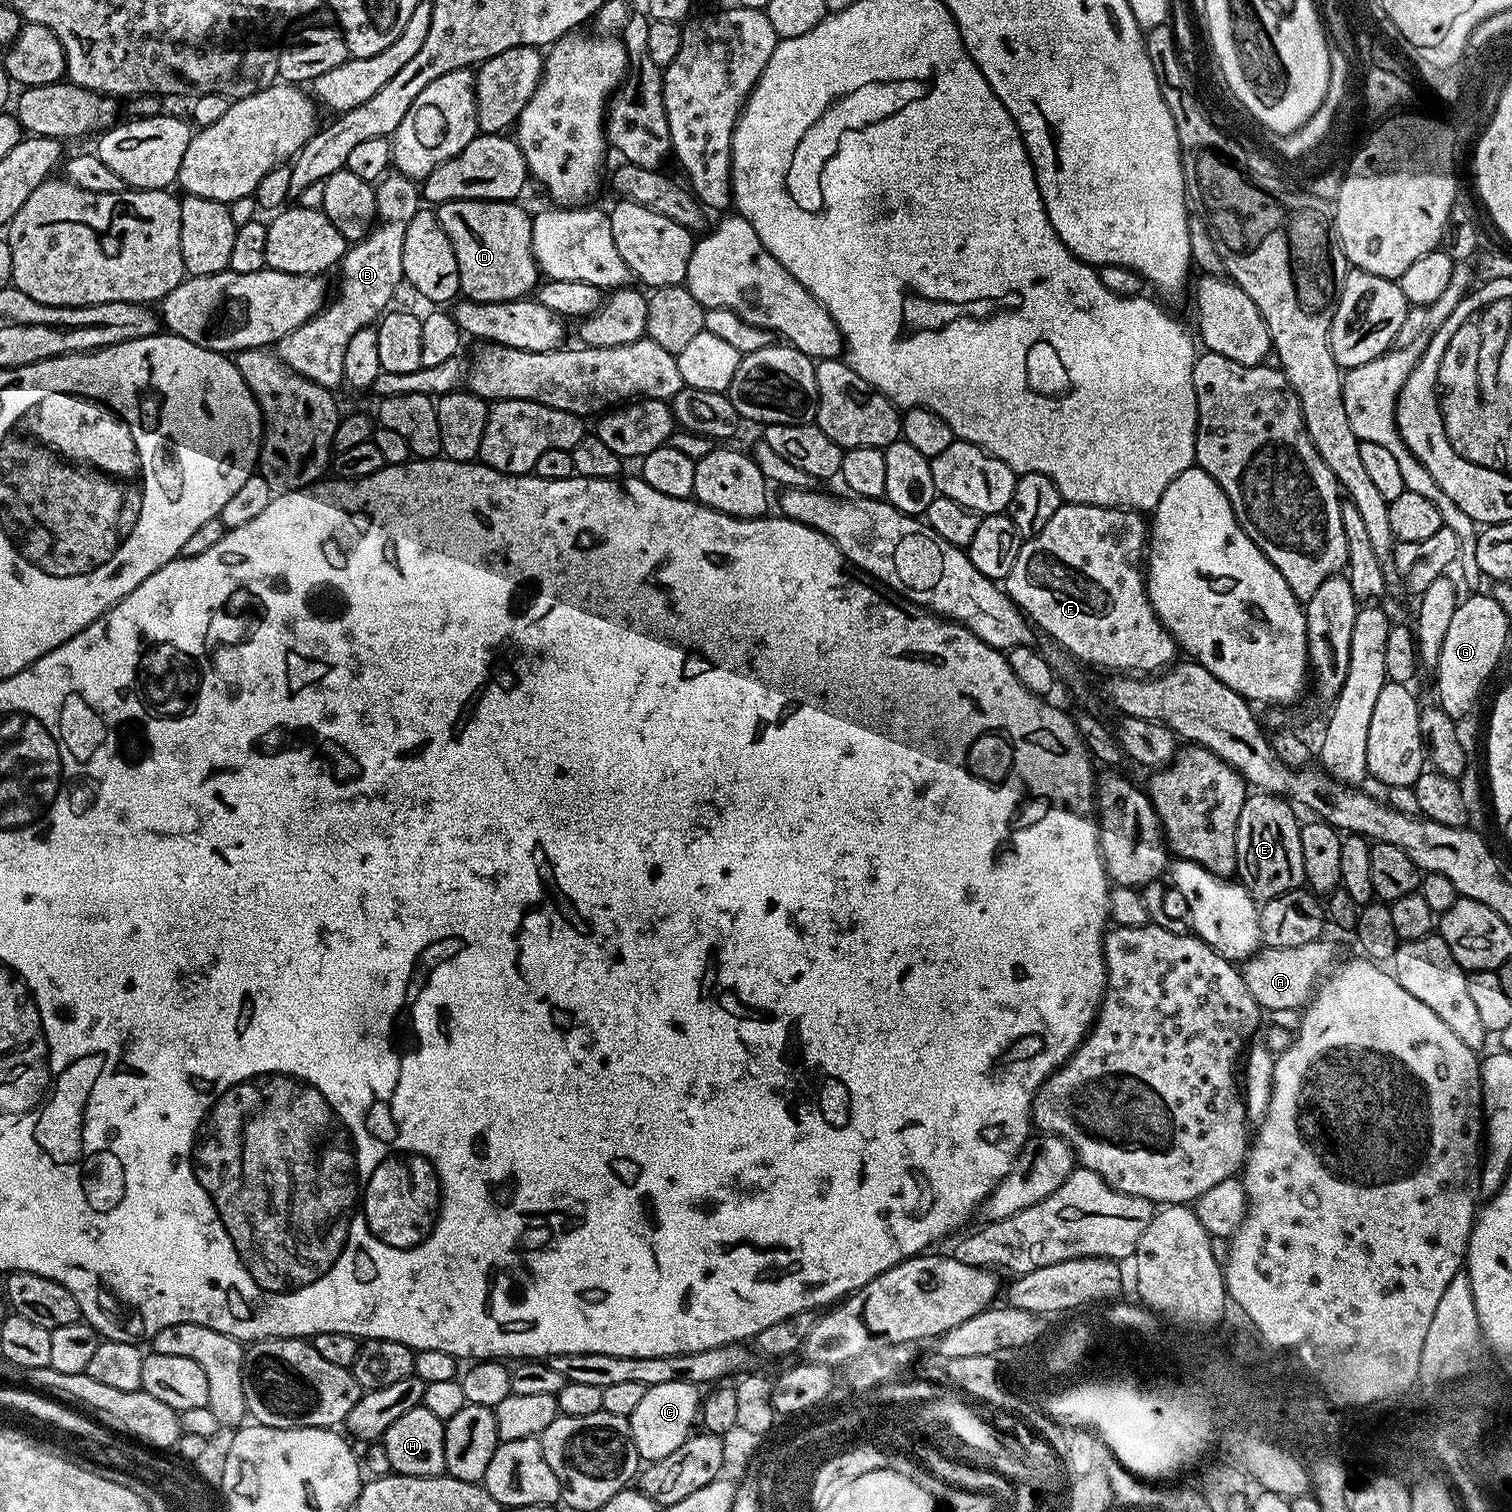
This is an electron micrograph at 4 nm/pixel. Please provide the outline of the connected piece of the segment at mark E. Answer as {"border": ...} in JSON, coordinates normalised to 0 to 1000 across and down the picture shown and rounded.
{"border":[[[831,522],[821,533],[821,538],[819,538],[817,579],[831,597],[845,594],[845,591],[862,585],[860,543],[857,542],[856,536],[850,527]]]}

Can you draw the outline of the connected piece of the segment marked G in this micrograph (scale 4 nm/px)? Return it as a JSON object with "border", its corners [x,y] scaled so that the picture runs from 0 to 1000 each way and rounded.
{"border":[[[973,393],[968,395],[962,403],[962,409],[957,415],[954,423],[953,434],[948,442],[950,446],[950,460],[951,468],[961,475],[970,473],[977,467],[976,462],[981,455],[981,452],[987,447],[987,444],[992,439],[992,433],[997,426],[999,411],[993,406],[993,401],[986,393]]]}

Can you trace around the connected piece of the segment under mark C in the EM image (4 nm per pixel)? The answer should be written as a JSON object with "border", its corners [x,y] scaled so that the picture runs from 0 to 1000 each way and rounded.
{"border":[[[437,914],[435,917],[427,918],[422,930],[419,930],[418,935],[415,937],[424,966],[437,966],[440,964],[440,962],[446,962],[446,959],[448,959],[448,956],[451,956],[451,954],[458,949],[464,928],[464,919],[456,914]]]}

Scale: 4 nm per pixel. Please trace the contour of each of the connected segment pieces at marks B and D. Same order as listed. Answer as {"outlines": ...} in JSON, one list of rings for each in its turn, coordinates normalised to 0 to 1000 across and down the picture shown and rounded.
{"outlines":[[[[257,115],[248,122],[249,146],[238,159],[235,159],[224,175],[225,191],[215,200],[214,204],[205,210],[197,218],[192,218],[181,229],[183,235],[190,245],[202,249],[205,253],[218,258],[228,254],[226,237],[229,229],[237,218],[248,215],[254,208],[262,190],[267,185],[266,162],[269,161],[269,151],[271,144],[279,136],[279,127],[276,120],[270,116]]],[[[301,132],[290,136],[288,141],[292,152],[295,152],[295,157],[300,163],[304,192],[309,198],[315,200],[345,198],[355,190],[358,181],[352,167],[352,143],[344,134]]]]}

